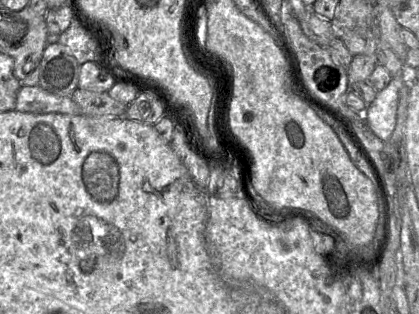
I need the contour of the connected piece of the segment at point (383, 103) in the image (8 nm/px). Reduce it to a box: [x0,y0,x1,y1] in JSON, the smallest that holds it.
[366,77,403,142]

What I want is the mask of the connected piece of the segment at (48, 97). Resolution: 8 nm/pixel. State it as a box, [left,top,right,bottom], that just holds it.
[15,85,80,115]

